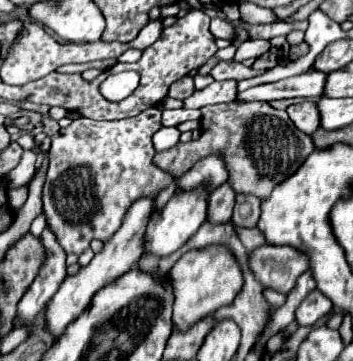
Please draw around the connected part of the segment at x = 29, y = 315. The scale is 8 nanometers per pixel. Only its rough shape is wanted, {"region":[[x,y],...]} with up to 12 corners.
{"region":[[50,228],[42,244],[50,254],[42,274],[18,302],[18,318],[30,326],[66,278],[66,254]]}

